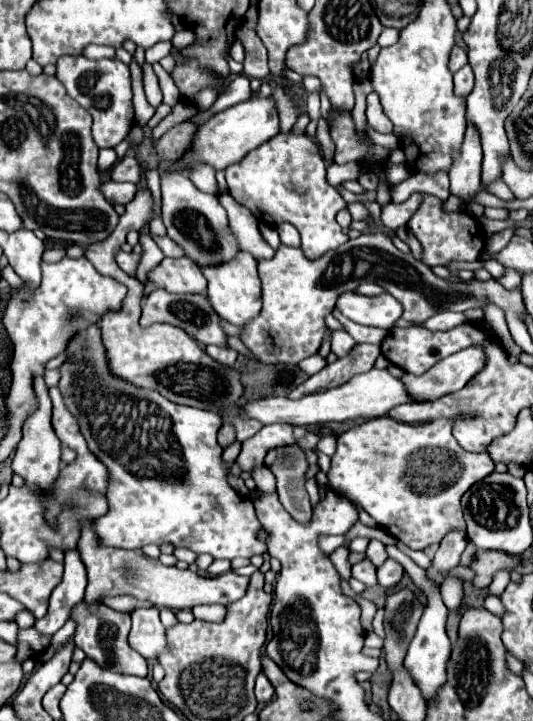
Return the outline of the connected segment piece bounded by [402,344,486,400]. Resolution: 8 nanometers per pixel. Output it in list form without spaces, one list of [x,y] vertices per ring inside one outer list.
[[[476,344],[440,360],[422,376],[404,374],[402,382],[408,386],[408,394],[416,394],[416,398],[438,400],[450,392],[464,388],[468,380],[472,380],[484,368],[484,364],[484,346]]]

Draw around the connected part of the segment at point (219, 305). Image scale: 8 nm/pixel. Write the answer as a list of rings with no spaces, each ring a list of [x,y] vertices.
[[[238,252],[232,260],[228,262],[220,262],[220,264],[212,264],[212,266],[202,266],[200,268],[202,274],[208,280],[208,300],[212,304],[212,308],[226,318],[230,324],[244,324],[248,320],[252,320],[260,308],[260,280],[258,280],[258,272],[256,272],[256,264],[254,258],[248,252]]]

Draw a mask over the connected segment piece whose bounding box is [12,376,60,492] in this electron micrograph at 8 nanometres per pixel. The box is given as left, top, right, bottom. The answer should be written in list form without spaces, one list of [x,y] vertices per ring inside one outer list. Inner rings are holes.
[[[34,376],[32,386],[34,386],[38,406],[22,426],[22,440],[20,440],[20,444],[16,448],[16,454],[12,458],[12,470],[14,470],[14,474],[20,474],[32,490],[48,492],[50,484],[56,480],[56,476],[60,472],[60,440],[54,434],[52,424],[50,424],[52,404],[50,404],[50,396],[48,396],[48,388],[44,384],[44,378]]]

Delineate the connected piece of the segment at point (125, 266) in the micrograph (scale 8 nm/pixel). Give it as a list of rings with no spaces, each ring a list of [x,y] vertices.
[[[120,251],[116,254],[115,260],[124,272],[132,277],[136,277],[136,268],[140,260],[140,255]]]

